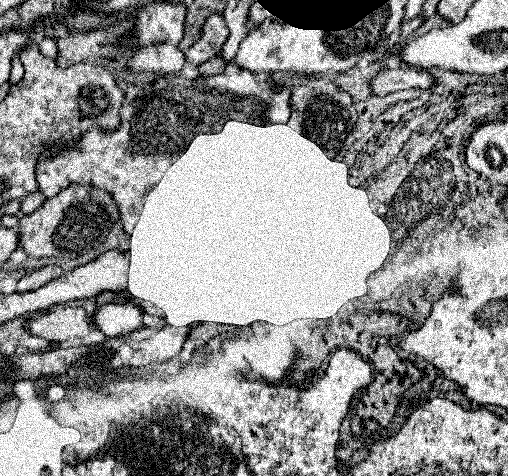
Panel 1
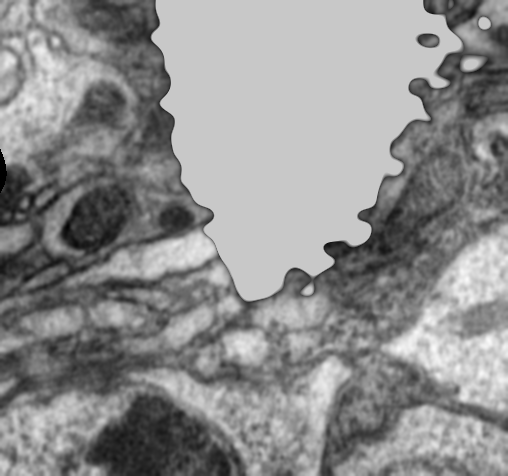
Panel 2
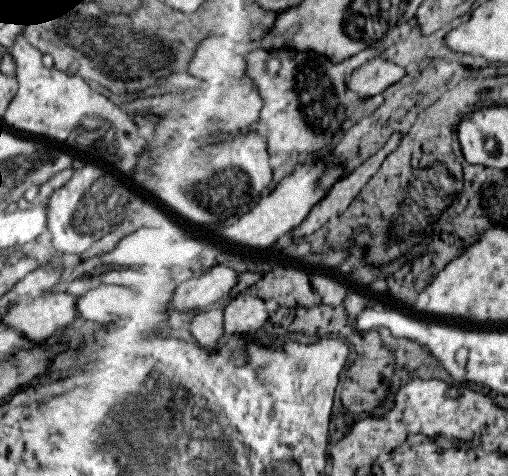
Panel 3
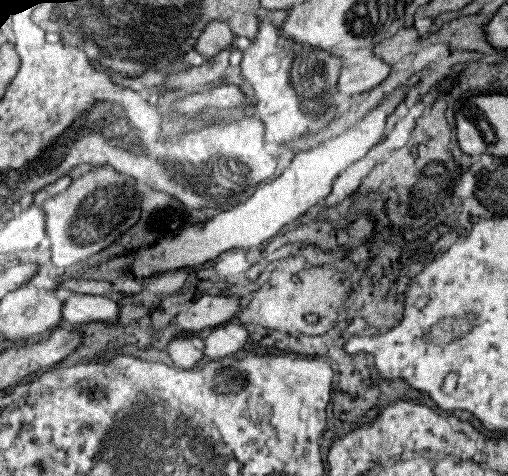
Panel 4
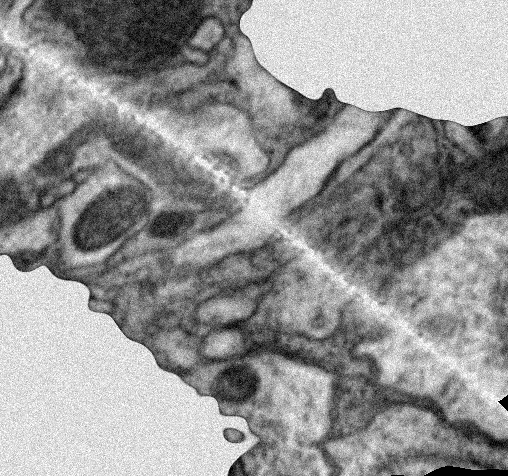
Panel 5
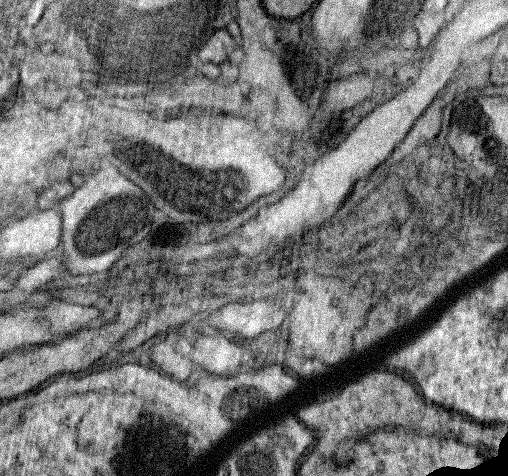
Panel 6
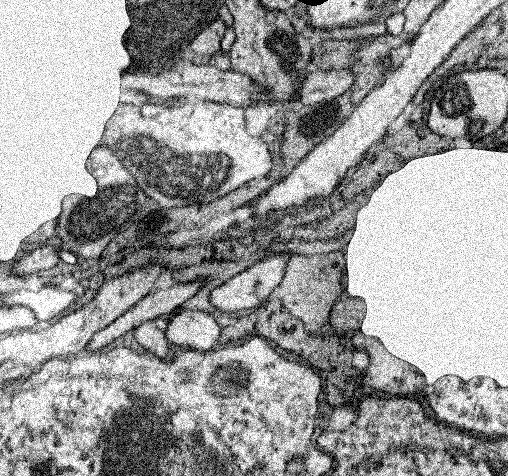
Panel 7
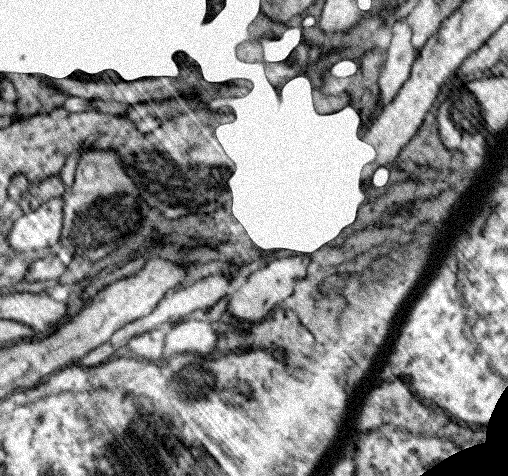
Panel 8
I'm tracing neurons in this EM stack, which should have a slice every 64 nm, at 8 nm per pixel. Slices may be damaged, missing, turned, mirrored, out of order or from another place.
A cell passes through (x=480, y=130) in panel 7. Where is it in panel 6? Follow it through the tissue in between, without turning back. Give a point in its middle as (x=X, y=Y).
(x=485, y=129)

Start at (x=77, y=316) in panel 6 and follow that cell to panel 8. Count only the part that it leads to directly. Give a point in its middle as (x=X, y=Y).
(x=40, y=311)

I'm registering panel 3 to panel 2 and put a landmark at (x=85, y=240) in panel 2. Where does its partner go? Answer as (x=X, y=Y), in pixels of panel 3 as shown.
(x=90, y=229)

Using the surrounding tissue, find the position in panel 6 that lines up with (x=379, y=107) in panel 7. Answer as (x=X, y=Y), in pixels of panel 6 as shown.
(x=388, y=121)

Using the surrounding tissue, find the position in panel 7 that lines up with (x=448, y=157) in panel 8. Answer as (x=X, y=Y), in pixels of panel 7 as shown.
(x=426, y=137)

